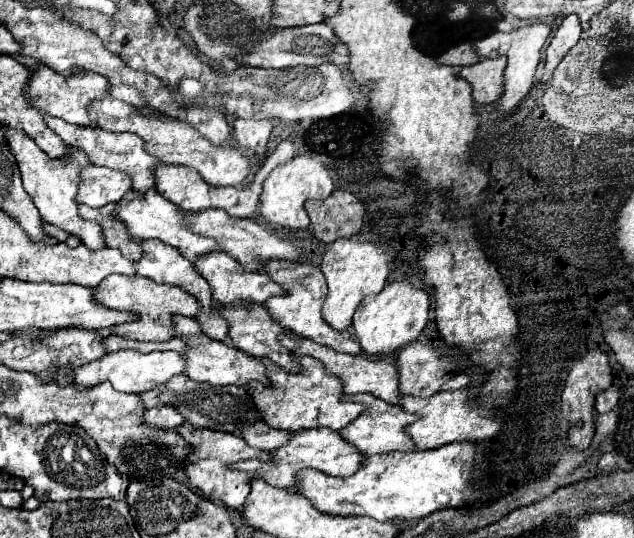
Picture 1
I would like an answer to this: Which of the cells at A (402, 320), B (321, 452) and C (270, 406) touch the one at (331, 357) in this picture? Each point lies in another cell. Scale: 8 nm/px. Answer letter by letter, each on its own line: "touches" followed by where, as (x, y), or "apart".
A: touches (377, 355)
B: apart
C: touches (325, 369)

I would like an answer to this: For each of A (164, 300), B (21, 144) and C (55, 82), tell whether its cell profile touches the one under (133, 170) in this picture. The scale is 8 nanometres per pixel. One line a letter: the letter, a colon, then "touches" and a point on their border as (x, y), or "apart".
A: apart
B: touches (83, 152)
C: touches (67, 121)

